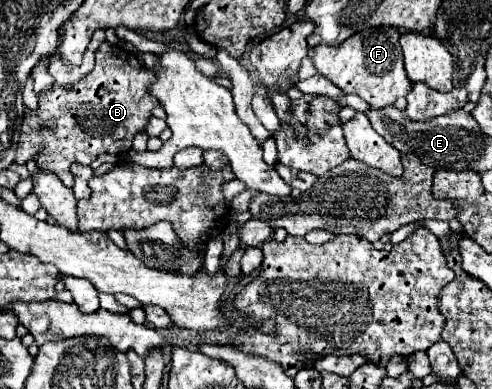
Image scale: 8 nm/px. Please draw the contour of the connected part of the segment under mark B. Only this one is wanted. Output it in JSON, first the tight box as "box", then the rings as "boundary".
{"box":[16,41,158,187],"boundary":[[[104,41],[96,53],[96,67],[72,85],[52,85],[38,95],[38,111],[26,111],[21,125],[21,135],[16,150],[16,163],[26,165],[30,159],[36,161],[46,173],[54,173],[66,187],[74,187],[70,165],[82,163],[90,165],[98,155],[112,153],[120,155],[132,149],[132,139],[136,133],[142,133],[152,109],[158,101],[148,93],[152,73],[140,63],[140,59],[128,53],[124,47]]]}

